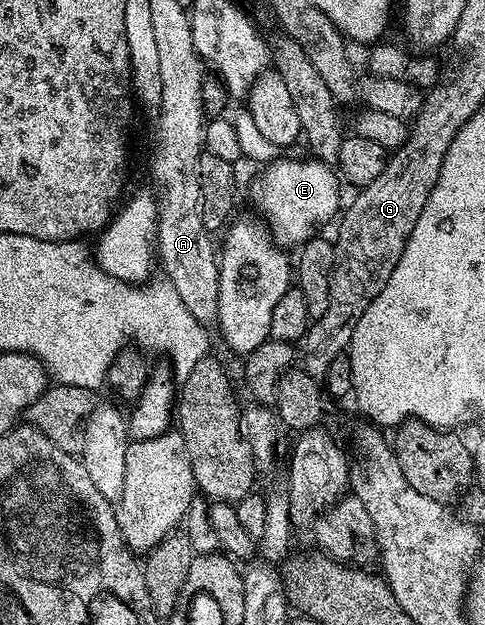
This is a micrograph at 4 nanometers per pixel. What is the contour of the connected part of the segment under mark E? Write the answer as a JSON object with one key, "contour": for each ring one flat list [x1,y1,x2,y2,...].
{"contour":[[314,157,308,159,276,161,250,185,250,199,262,213,261,218,268,224,271,236,281,248,294,249,309,241,319,230,316,228,337,216,342,205,342,183,337,172,327,162]]}

